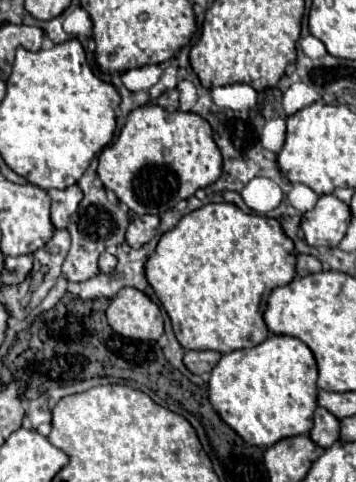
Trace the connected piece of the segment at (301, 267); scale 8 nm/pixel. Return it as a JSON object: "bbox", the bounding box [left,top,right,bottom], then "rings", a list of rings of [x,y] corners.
{"bbox":[297,255,323,277],"rings":[[[297,255],[297,275],[299,277],[307,277],[311,273],[319,273],[323,267],[321,267],[321,261],[313,255]]]}

